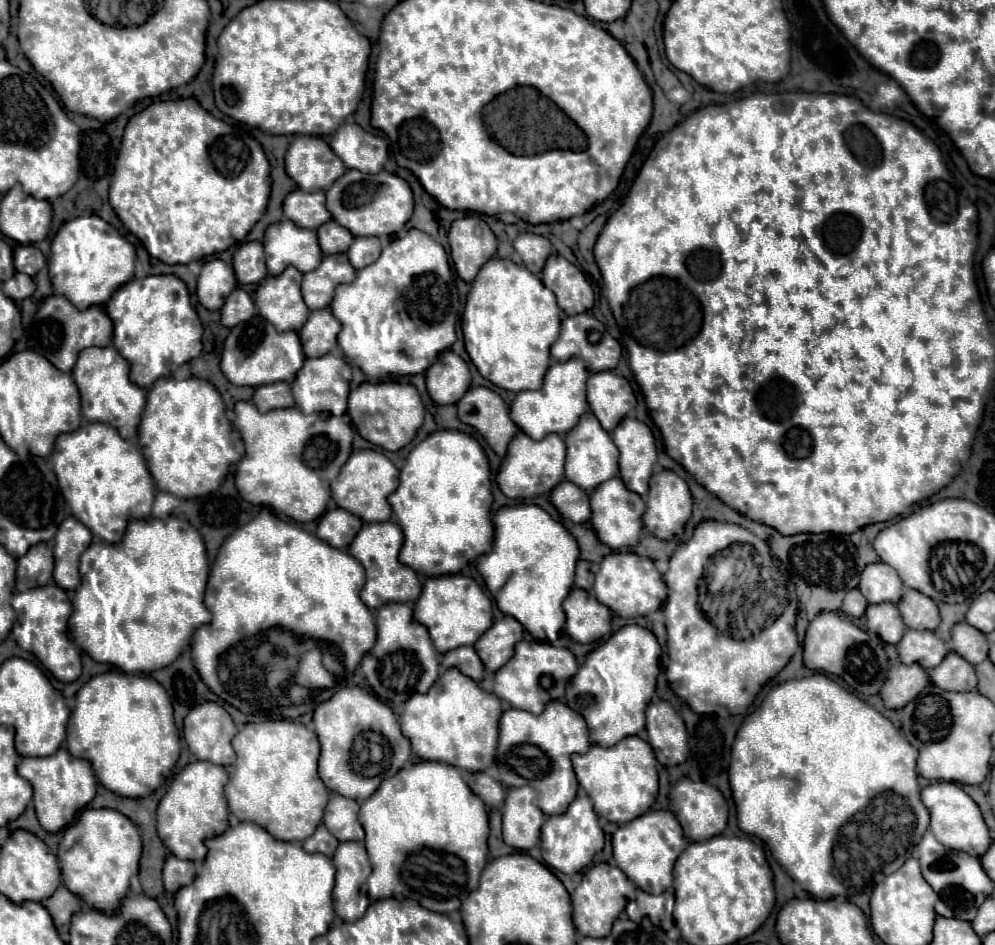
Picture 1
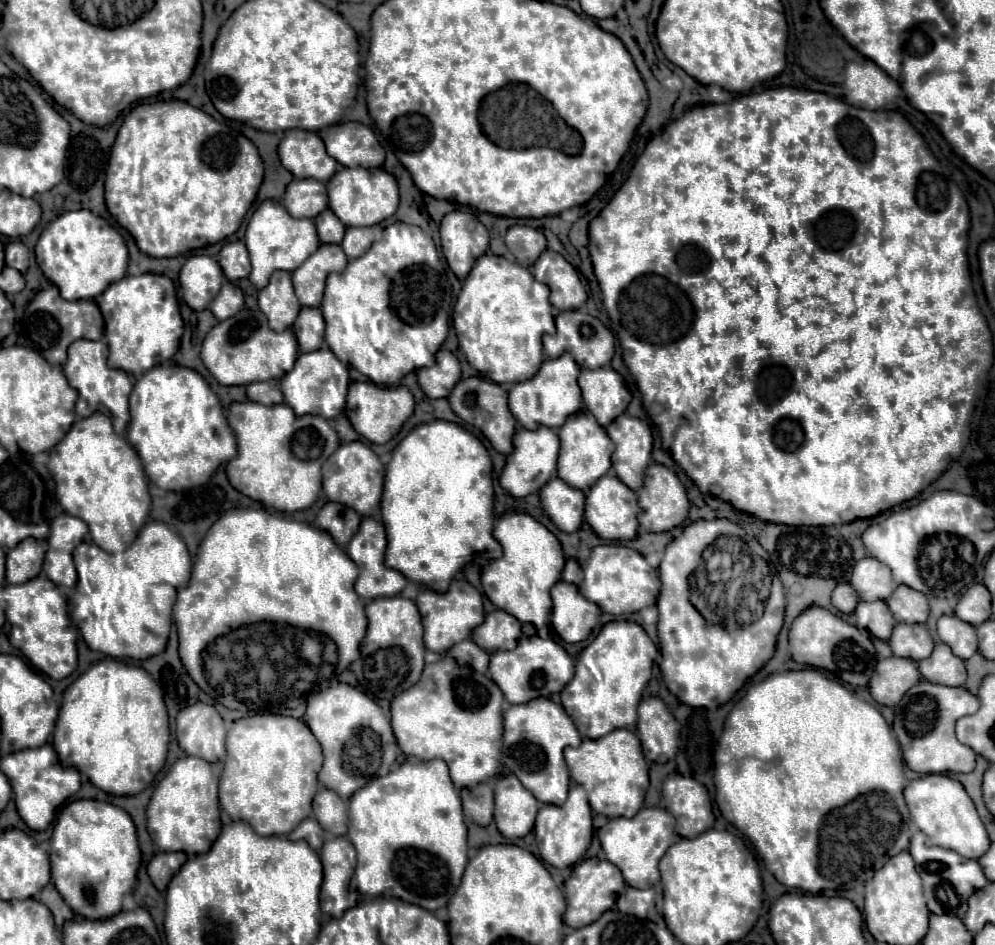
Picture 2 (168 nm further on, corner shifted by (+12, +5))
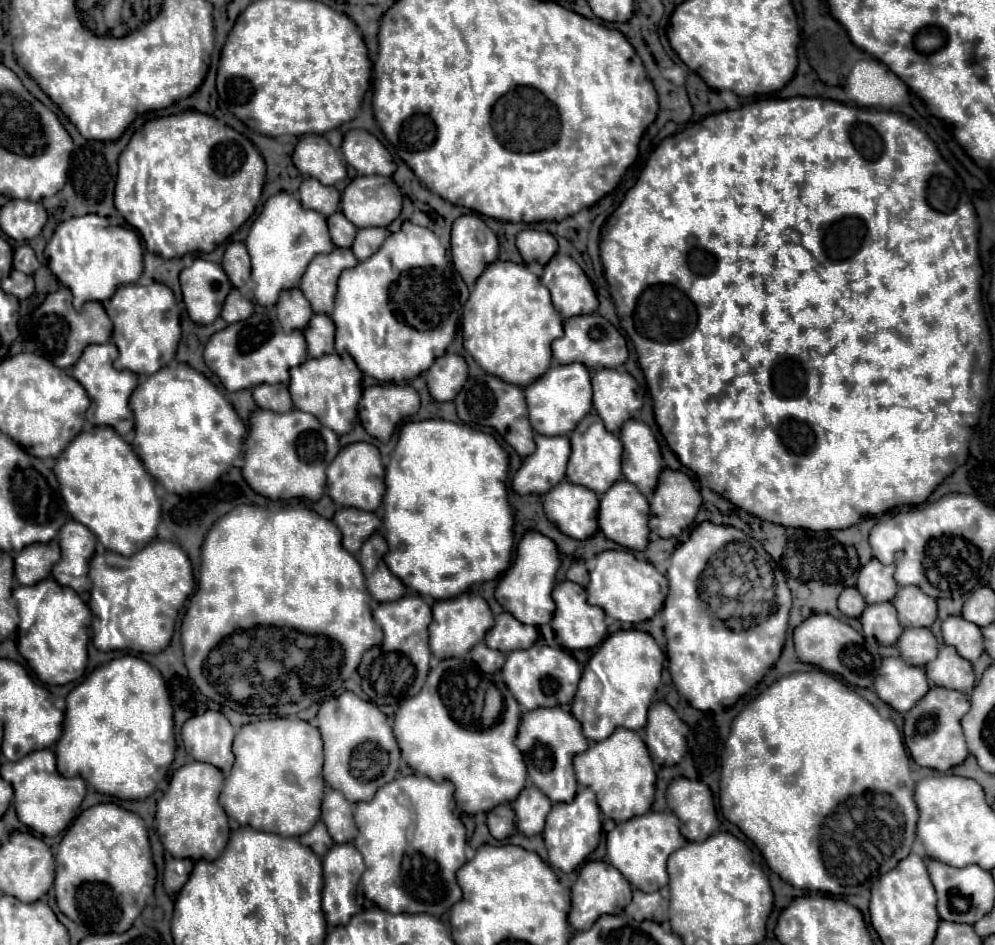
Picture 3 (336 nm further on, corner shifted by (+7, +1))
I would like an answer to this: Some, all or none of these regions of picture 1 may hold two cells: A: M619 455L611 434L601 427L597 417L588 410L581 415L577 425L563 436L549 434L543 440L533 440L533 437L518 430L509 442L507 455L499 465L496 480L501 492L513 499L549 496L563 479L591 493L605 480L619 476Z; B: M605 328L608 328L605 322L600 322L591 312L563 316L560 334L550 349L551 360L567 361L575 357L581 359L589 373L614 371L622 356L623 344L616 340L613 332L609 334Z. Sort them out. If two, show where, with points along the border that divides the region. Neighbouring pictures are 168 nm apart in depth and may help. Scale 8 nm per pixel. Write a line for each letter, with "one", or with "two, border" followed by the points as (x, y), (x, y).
A: two, border (563, 436), (565, 446), (564, 478)
B: one

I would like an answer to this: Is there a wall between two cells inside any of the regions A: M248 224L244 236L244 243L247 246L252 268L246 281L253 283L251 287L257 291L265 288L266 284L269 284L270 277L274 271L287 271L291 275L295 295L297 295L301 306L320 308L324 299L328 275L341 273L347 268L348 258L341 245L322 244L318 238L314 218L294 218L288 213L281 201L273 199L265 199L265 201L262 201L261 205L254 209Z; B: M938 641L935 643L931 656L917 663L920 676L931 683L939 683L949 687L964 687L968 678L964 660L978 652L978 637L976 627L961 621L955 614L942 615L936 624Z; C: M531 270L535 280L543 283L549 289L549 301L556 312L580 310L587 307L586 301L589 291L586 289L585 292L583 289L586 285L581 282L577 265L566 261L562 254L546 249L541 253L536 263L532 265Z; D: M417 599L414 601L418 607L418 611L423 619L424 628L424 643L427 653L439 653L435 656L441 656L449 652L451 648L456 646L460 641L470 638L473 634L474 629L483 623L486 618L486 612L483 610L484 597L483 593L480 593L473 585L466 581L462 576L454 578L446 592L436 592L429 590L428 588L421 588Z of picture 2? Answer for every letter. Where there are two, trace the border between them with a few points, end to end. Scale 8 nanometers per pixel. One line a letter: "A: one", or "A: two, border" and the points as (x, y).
A: two, border (321, 243), (306, 259), (290, 274)
B: two, border (938, 641), (944, 642), (963, 660)
C: one
D: one

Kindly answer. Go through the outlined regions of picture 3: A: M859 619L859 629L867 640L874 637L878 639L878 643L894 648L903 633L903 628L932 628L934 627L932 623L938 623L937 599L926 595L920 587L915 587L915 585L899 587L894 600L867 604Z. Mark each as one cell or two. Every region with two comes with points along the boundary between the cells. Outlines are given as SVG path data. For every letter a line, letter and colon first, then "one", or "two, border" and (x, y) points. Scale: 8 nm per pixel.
A: two, border (891, 602), (897, 615), (902, 628)

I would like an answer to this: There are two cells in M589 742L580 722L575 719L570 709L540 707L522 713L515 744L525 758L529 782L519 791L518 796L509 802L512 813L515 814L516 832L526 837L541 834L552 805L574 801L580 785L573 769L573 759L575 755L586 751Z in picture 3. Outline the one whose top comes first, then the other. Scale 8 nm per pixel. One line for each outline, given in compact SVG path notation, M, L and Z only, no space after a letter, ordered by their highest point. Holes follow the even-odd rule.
M540 707L522 713L515 736L515 744L525 758L528 781L553 804L574 801L580 785L573 769L573 759L575 755L586 751L589 742L580 722L575 719L570 709L563 707Z
M528 782L509 802L515 814L515 830L526 837L541 834L553 803L535 785Z

